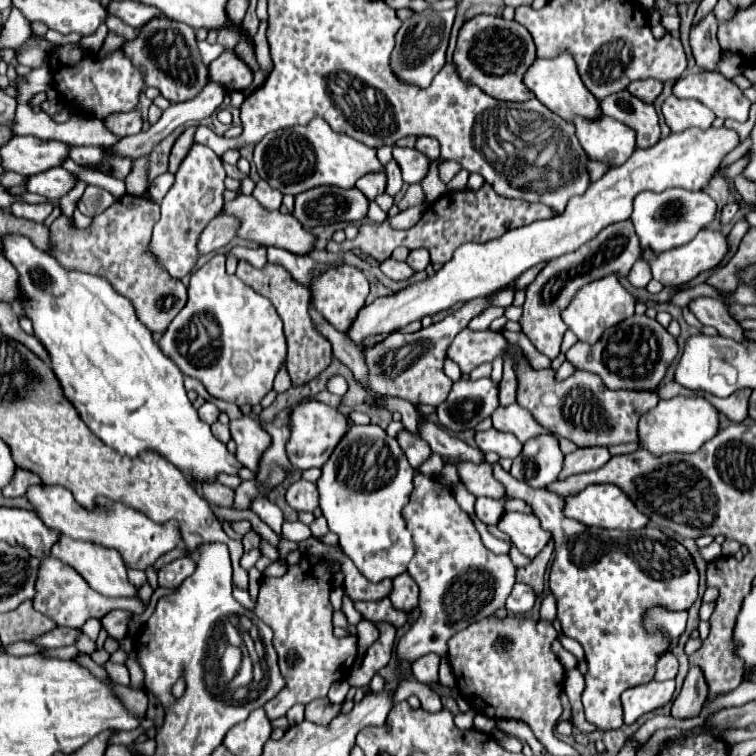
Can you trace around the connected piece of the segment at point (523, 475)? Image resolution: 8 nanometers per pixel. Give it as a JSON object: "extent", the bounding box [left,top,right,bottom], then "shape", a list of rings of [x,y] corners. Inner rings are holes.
{"extent":[510,434,564,488],"shape":[[[540,434],[524,442],[522,452],[512,462],[510,474],[524,480],[532,488],[544,488],[558,480],[564,468],[564,454],[558,446],[558,438]]]}

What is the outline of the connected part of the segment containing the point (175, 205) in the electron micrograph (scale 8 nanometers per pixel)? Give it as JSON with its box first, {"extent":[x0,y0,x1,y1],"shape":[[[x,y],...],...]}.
{"extent":[150,144,224,278],"shape":[[[192,144],[188,150],[186,158],[182,160],[178,172],[176,172],[176,182],[160,202],[162,206],[162,218],[154,226],[150,250],[160,258],[162,266],[170,272],[174,278],[182,278],[190,274],[196,266],[198,260],[198,250],[196,250],[196,240],[202,232],[202,228],[222,210],[222,192],[224,192],[224,168],[222,160],[210,152],[210,148],[202,144]]]}

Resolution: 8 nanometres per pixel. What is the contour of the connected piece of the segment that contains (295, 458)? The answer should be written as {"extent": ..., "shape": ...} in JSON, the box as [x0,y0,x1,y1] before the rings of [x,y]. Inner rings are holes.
{"extent":[286,400,348,470],"shape":[[[304,400],[296,404],[288,416],[288,428],[290,438],[286,442],[286,454],[294,468],[306,470],[306,468],[322,468],[322,464],[328,460],[334,444],[342,438],[342,432],[348,428],[348,418],[338,412],[336,408],[318,402],[318,400]]]}

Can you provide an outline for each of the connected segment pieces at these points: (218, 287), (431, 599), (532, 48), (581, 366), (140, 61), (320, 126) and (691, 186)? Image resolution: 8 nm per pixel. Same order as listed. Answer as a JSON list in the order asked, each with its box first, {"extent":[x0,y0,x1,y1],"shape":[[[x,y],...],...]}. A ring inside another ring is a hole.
[{"extent":[158,254,286,406],"shape":[[[216,254],[190,274],[188,302],[162,332],[158,346],[186,376],[202,380],[212,396],[236,406],[254,406],[272,390],[274,376],[286,356],[282,320],[270,300],[248,288],[236,274],[224,270],[224,260],[224,254]],[[200,312],[214,316],[218,324],[216,340],[188,340],[190,320]]]},{"extent":[396,476,516,662],"shape":[[[414,476],[414,492],[404,506],[406,522],[414,536],[414,558],[408,566],[410,576],[420,588],[420,618],[400,638],[396,646],[398,662],[414,662],[416,658],[436,652],[448,654],[448,640],[490,612],[504,606],[516,582],[516,566],[510,556],[498,556],[490,552],[470,520],[470,516],[458,506],[452,492],[440,488],[434,478]]]},{"extent":[454,14,536,102],"shape":[[[480,14],[464,22],[458,34],[458,46],[454,52],[454,64],[458,76],[464,82],[476,84],[488,96],[506,102],[526,102],[534,94],[524,84],[524,74],[536,60],[536,44],[530,32],[516,20],[504,20],[500,16]]]},{"extent":[566,316,678,390],"shape":[[[630,316],[628,320],[608,328],[604,336],[594,344],[576,342],[566,358],[576,366],[576,370],[590,370],[602,378],[602,382],[612,388],[628,390],[654,390],[666,376],[668,368],[678,356],[678,342],[664,326],[648,316]]]},{"extent":[122,18,206,102],"shape":[[[152,18],[140,28],[140,34],[134,40],[126,40],[122,44],[122,52],[136,68],[144,68],[144,84],[156,86],[170,102],[190,100],[206,86],[206,66],[200,60],[194,30],[186,24],[166,18]]]},{"extent":[254,118,384,196],"shape":[[[314,118],[306,126],[292,126],[266,134],[254,148],[254,164],[262,180],[266,180],[282,194],[292,196],[324,184],[354,188],[356,180],[362,176],[384,172],[384,164],[378,160],[374,148],[346,134],[334,132],[322,118]]]},{"extent":[346,126,740,346],"shape":[[[710,126],[706,132],[698,128],[688,128],[682,132],[672,132],[666,138],[660,138],[650,148],[638,148],[622,166],[610,168],[606,176],[598,178],[588,186],[582,196],[570,198],[566,210],[546,220],[532,222],[528,226],[520,226],[508,230],[504,236],[494,238],[484,244],[468,242],[462,244],[450,262],[446,262],[434,276],[428,276],[422,282],[410,284],[396,294],[380,296],[372,304],[360,308],[346,336],[362,346],[366,338],[378,334],[390,334],[402,330],[406,324],[422,320],[424,316],[434,316],[436,312],[448,310],[454,304],[464,304],[474,298],[490,296],[492,292],[508,286],[526,270],[540,262],[554,260],[568,252],[574,252],[588,240],[592,240],[600,230],[608,224],[630,218],[632,200],[642,190],[664,192],[668,188],[684,188],[684,190],[702,190],[710,178],[718,172],[722,158],[732,152],[740,144],[740,138],[734,130],[714,128]]]}]

